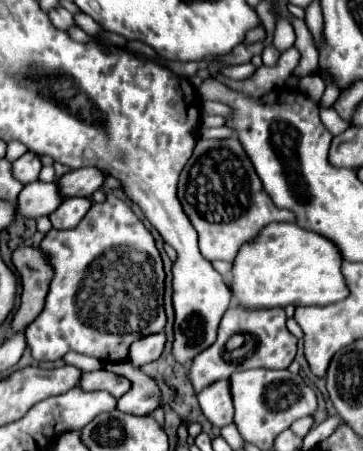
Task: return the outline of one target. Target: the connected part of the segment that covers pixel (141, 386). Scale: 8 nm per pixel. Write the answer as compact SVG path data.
M118 362L112 364L110 370L122 376L134 376L134 380L130 378L132 388L118 400L118 410L146 416L162 406L162 394L158 392L158 384L154 384L154 380L150 380L150 376L146 376L138 366L132 366L130 362Z

